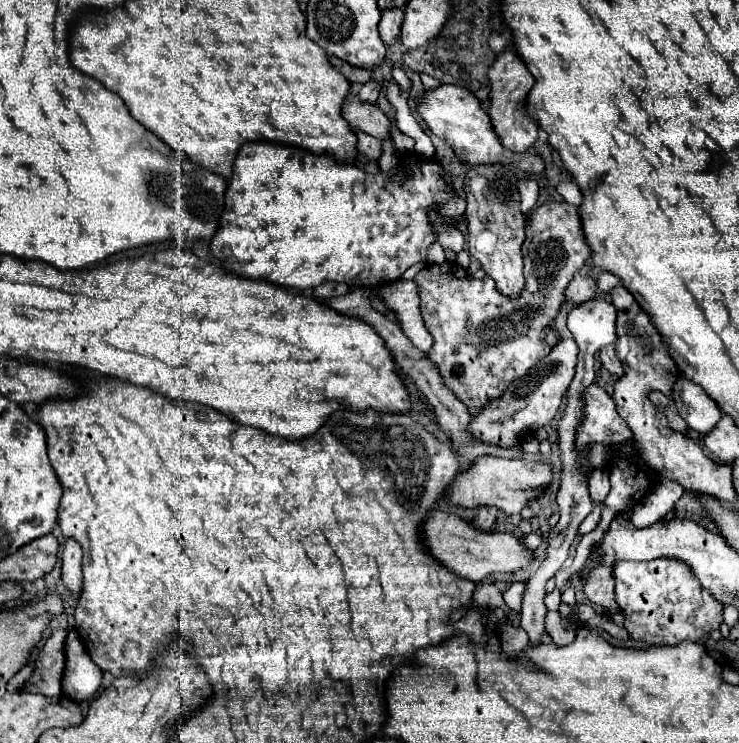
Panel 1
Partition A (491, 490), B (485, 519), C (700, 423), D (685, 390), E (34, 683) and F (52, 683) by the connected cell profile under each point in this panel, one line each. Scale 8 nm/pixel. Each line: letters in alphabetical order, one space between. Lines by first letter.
A
B
C D
E F

